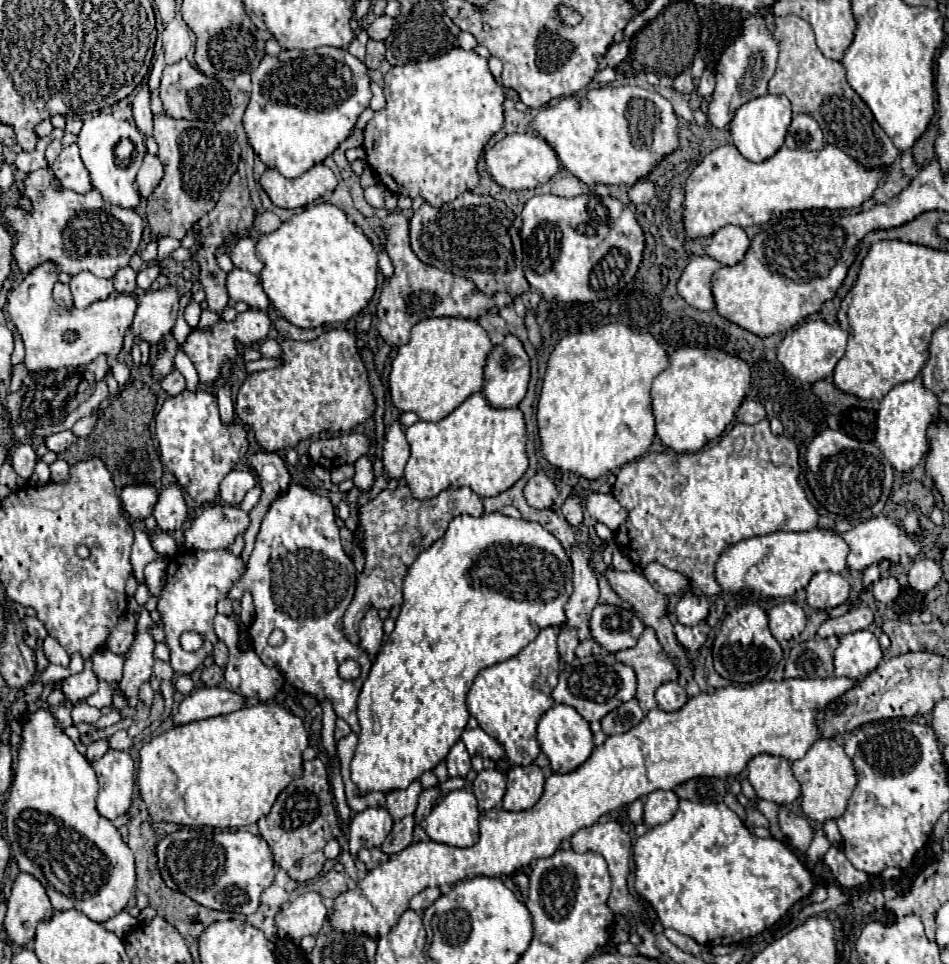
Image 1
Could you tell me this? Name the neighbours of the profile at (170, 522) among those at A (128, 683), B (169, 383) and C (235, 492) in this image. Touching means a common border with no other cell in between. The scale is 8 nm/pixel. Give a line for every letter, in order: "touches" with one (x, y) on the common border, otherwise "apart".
A: apart
B: apart
C: apart

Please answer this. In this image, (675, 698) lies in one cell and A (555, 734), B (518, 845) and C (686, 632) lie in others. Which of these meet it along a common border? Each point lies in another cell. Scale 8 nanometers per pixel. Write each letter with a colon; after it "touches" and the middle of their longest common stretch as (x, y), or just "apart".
A: apart
B: touches (672, 711)
C: apart

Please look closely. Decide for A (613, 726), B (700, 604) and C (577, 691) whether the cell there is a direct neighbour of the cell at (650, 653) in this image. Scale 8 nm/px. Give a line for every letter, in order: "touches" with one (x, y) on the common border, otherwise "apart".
A: touches (639, 705)
B: apart
C: touches (633, 671)

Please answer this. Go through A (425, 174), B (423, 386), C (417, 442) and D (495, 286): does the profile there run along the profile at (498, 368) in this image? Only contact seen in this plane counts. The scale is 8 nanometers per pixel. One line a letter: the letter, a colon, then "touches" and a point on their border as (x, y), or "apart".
A: apart
B: touches (484, 367)
C: touches (493, 405)
D: apart

